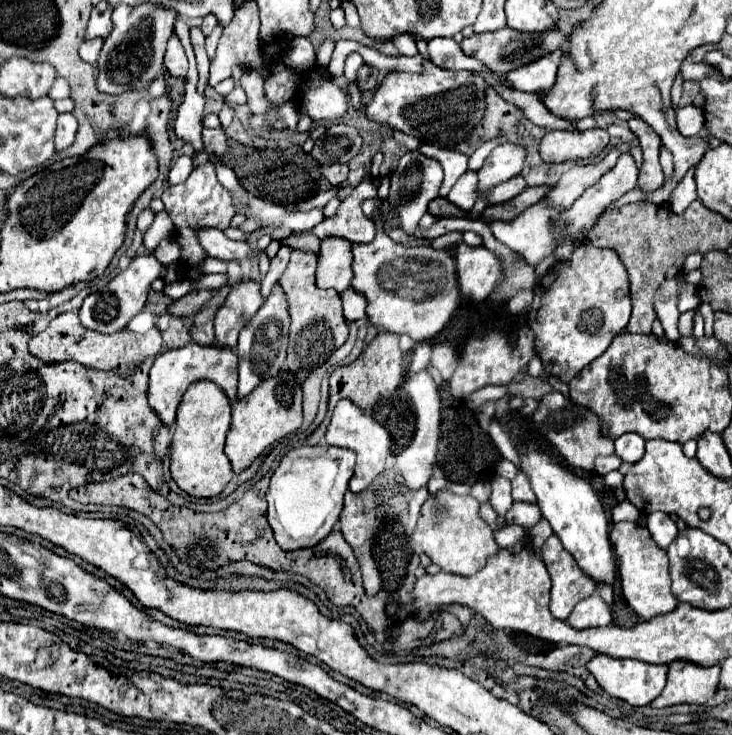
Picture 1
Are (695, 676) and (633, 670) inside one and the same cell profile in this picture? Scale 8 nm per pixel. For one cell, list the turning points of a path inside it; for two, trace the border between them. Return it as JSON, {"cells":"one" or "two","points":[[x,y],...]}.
{"cells":"two","points":[[650,705],[659,695],[661,695],[663,689],[665,688],[668,666]]}

